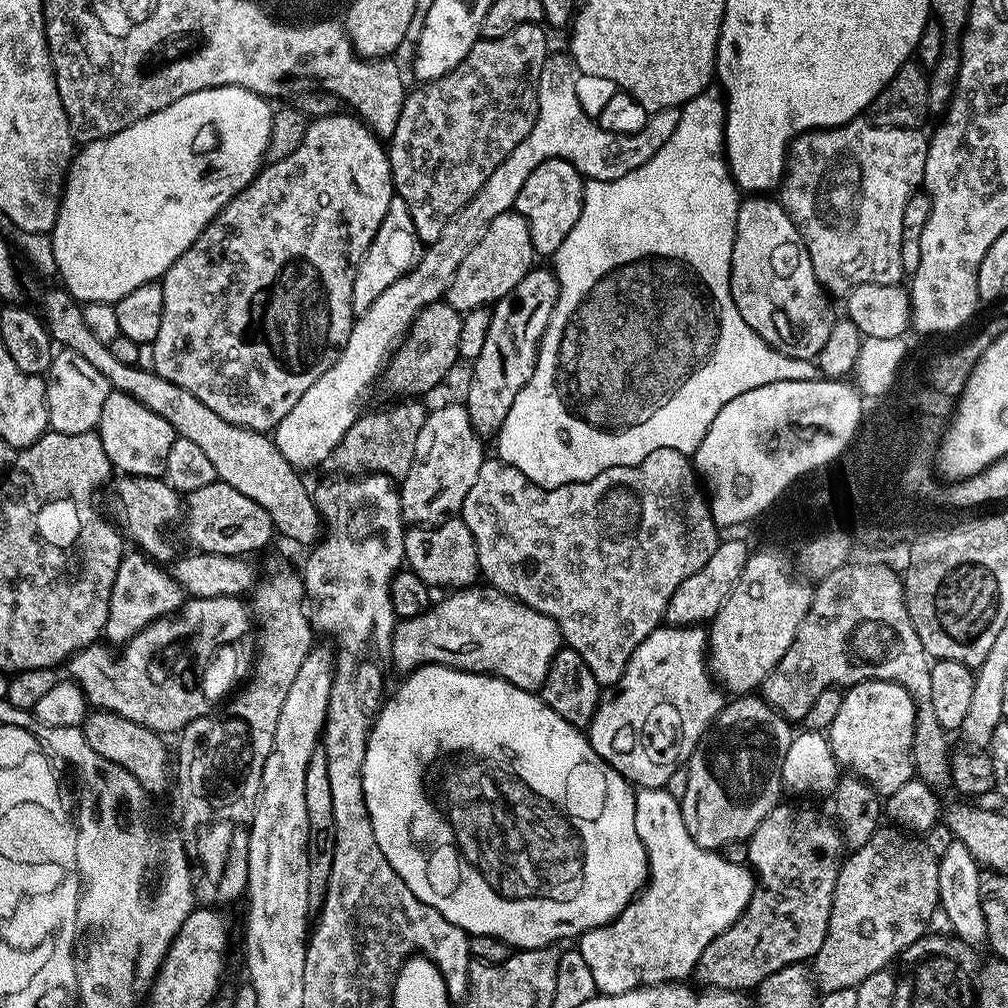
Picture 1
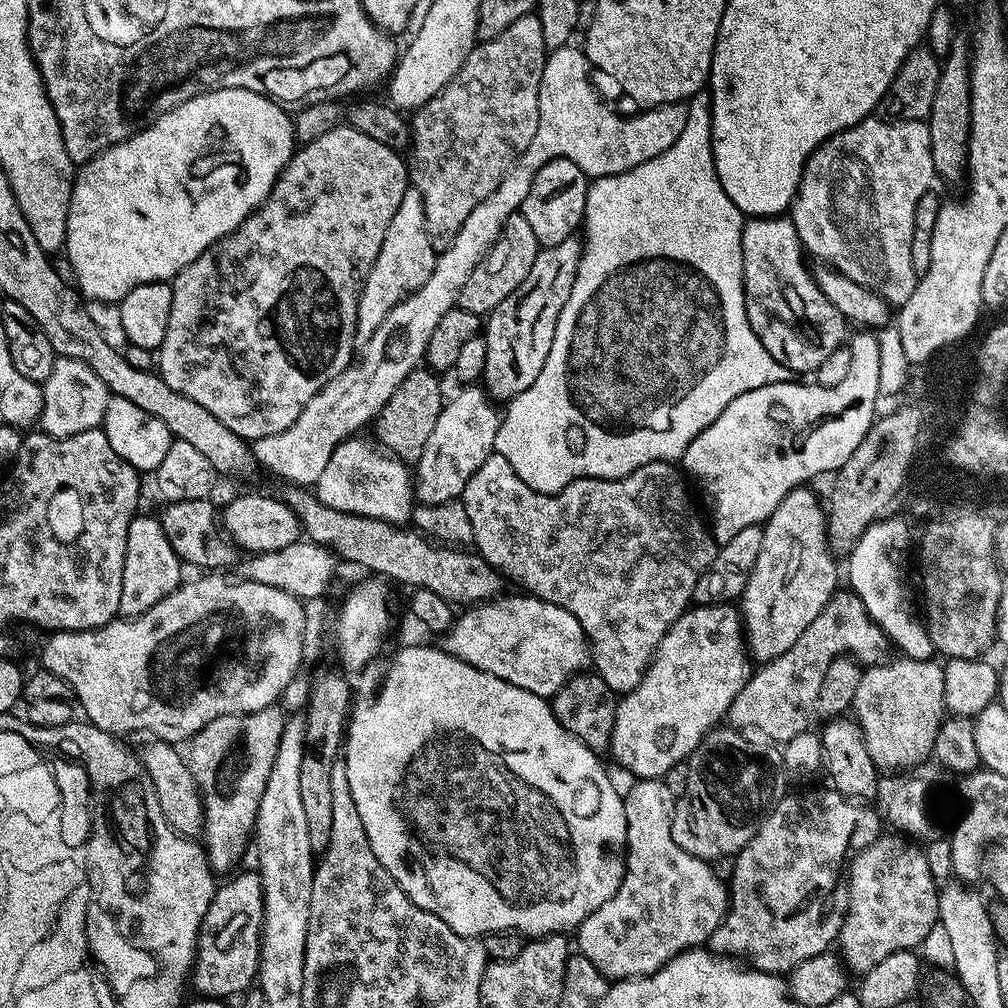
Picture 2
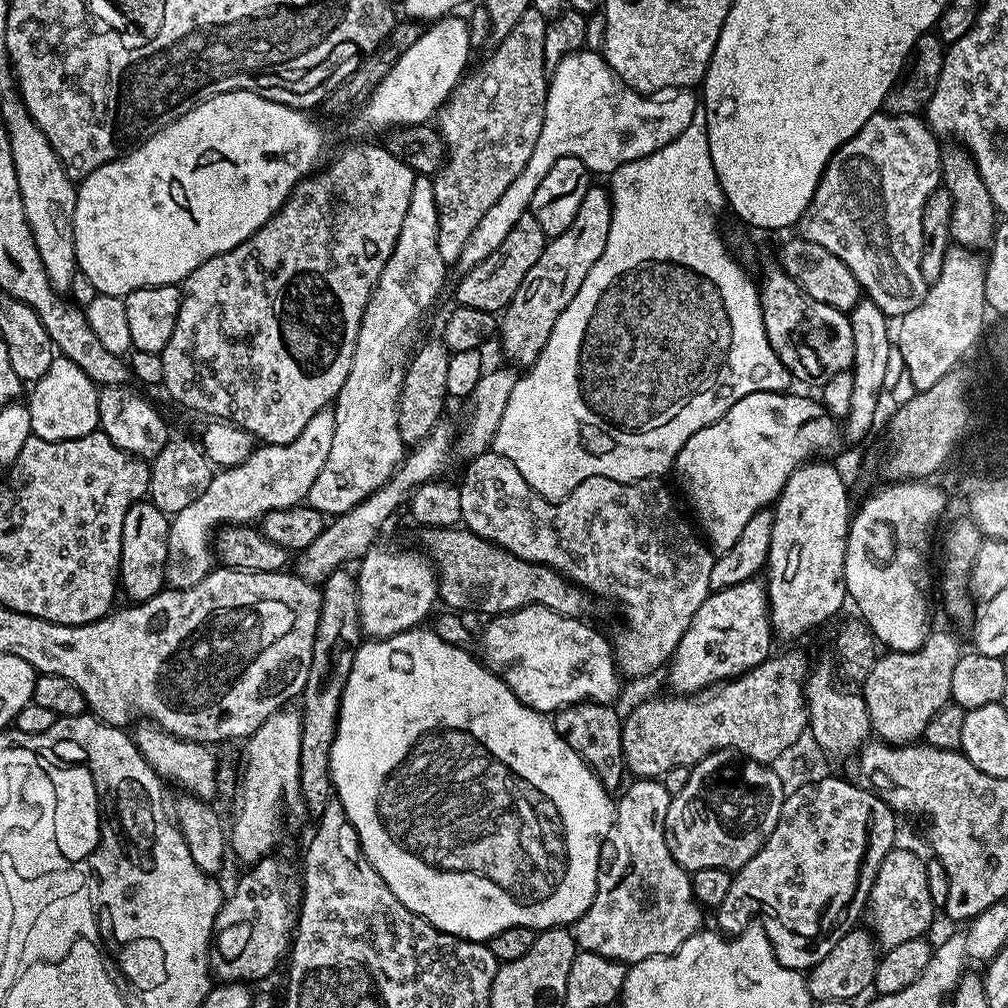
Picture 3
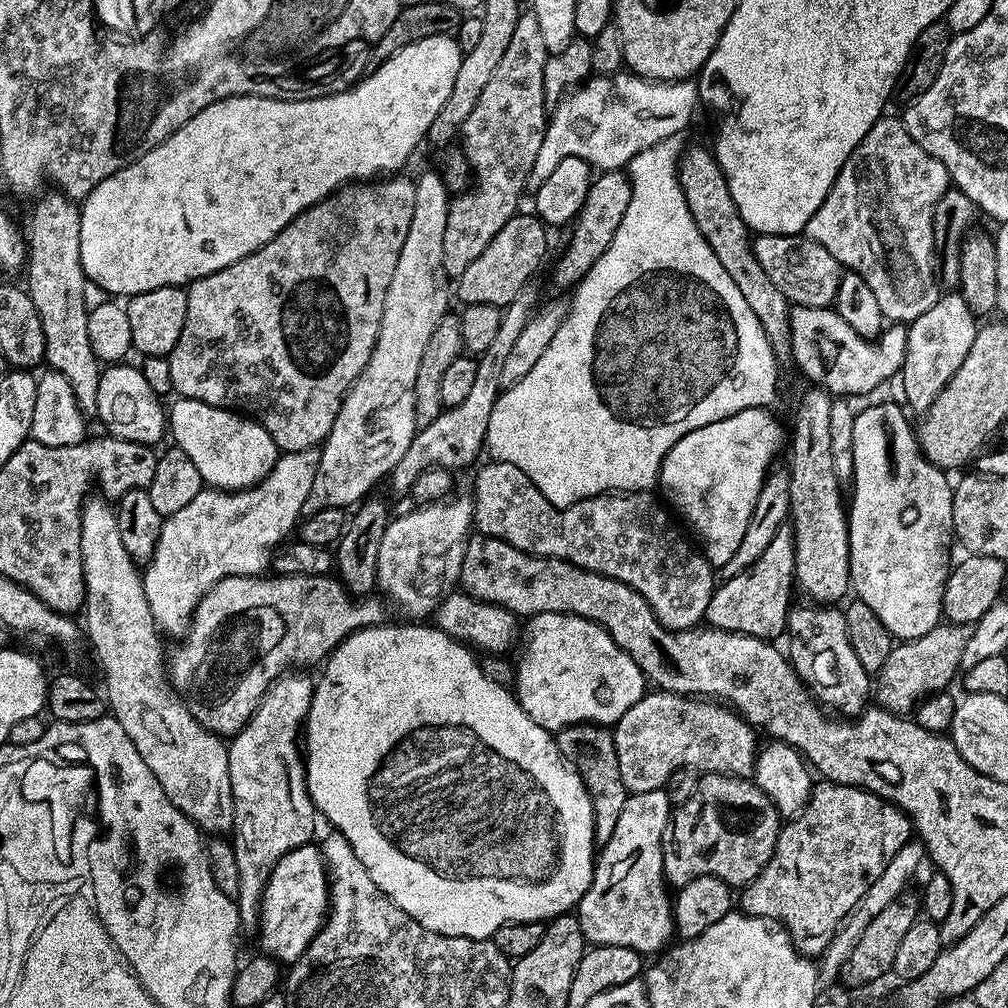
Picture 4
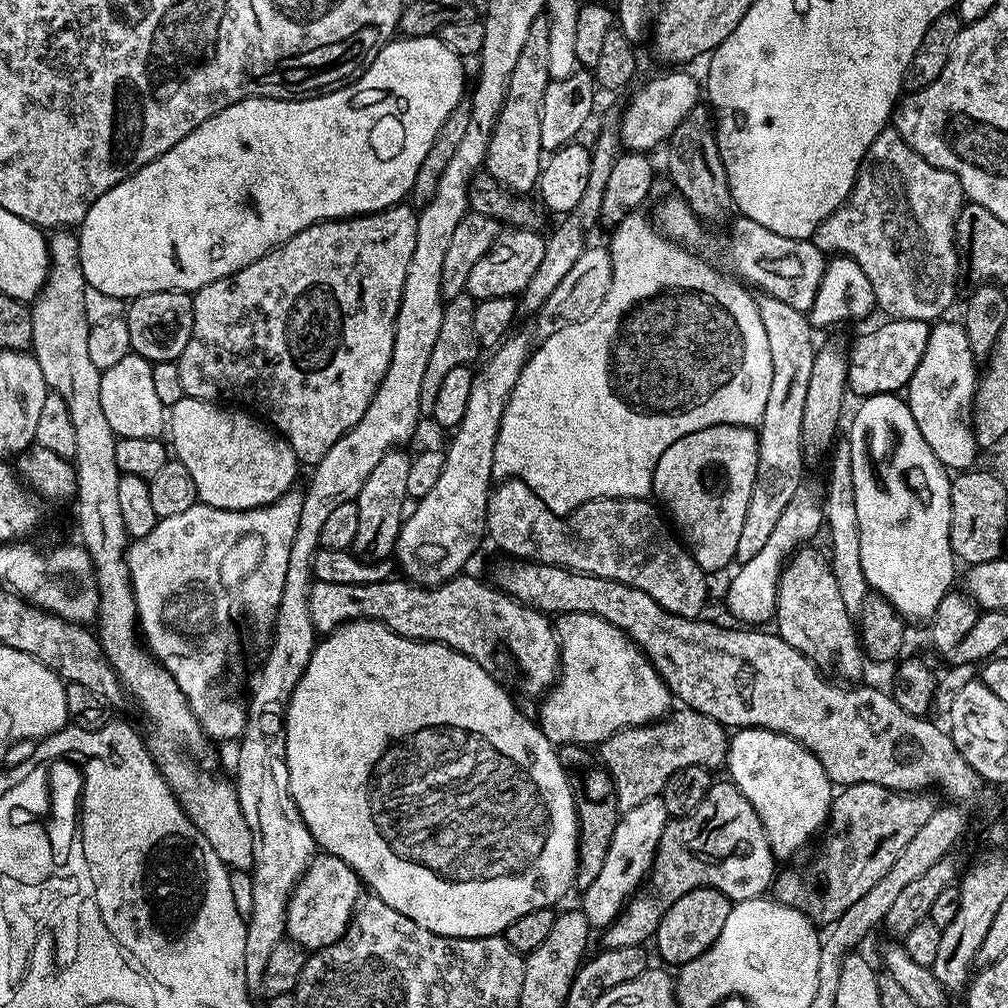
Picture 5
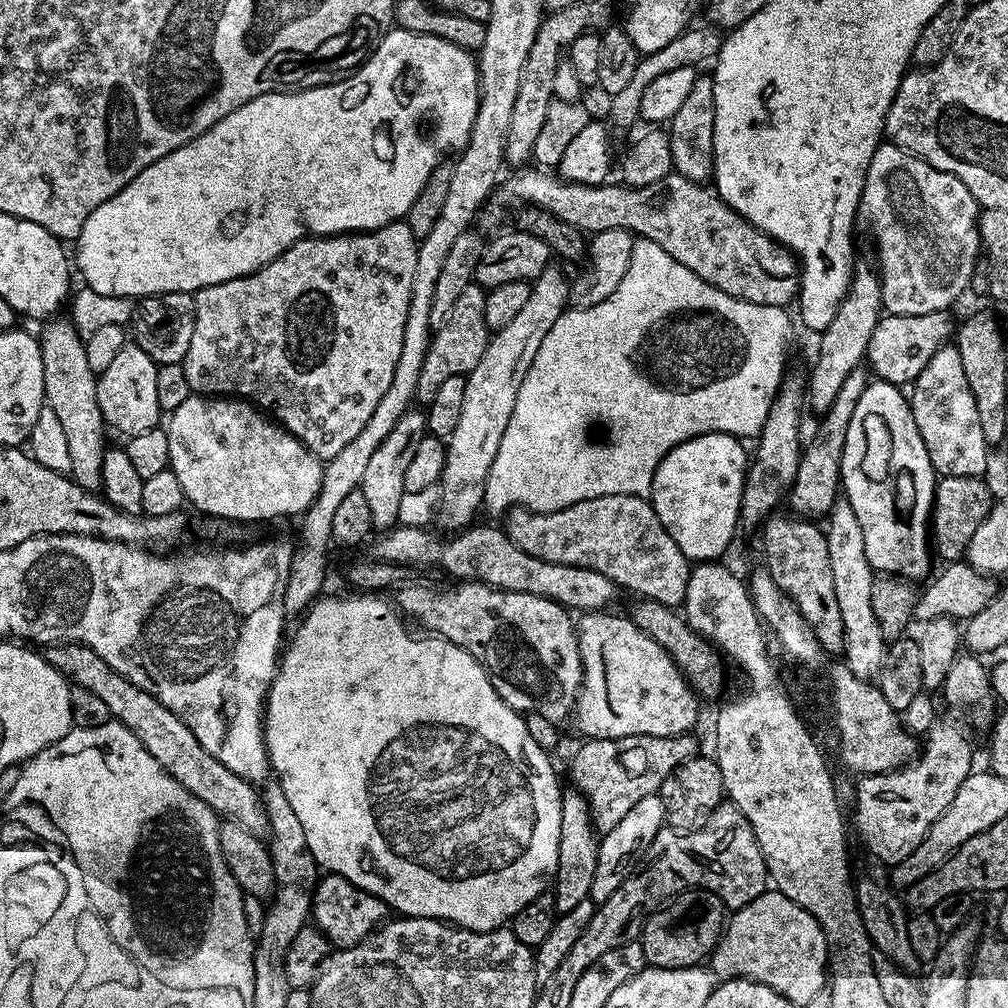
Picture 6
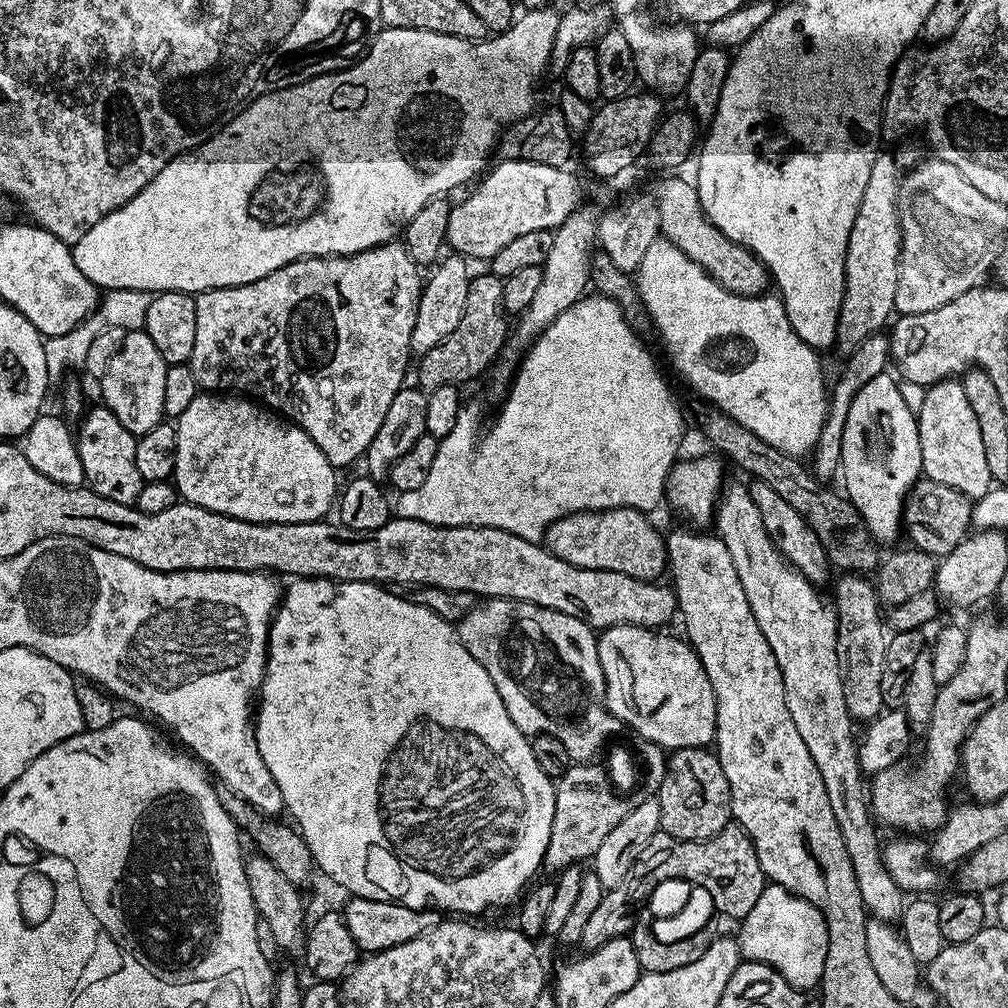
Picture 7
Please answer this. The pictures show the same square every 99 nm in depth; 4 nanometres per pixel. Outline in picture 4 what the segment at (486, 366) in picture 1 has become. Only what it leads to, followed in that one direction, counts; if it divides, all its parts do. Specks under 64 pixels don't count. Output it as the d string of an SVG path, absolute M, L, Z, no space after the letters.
M604 170L593 179L590 190L586 194L586 202L582 206L579 216L571 229L572 237L556 264L556 284L560 288L575 289L576 285L584 279L587 272L606 254L610 242L614 242L614 230L622 223L622 217L630 207L630 194L632 187L628 181L627 171Z

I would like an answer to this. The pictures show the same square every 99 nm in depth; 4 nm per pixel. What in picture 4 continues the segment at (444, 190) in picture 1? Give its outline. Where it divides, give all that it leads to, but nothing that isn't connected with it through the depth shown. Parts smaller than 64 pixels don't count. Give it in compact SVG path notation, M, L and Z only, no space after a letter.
M531 10L521 11L518 18L518 26L514 26L514 38L510 38L510 46L506 46L506 54L502 54L502 62L498 62L498 70L494 70L490 83L482 89L482 94L479 96L474 110L470 110L470 115L460 128L458 140L464 149L469 166L472 167L472 179L474 183L469 187L468 191L453 195L448 205L446 242L442 242L442 266L449 278L459 278L466 270L466 266L470 266L470 262L474 262L474 258L478 258L478 254L482 254L482 250L486 250L486 246L490 246L490 242L498 234L498 230L502 230L502 226L506 226L506 222L510 222L510 218L517 215L519 208L516 207L520 204L520 195L525 195L526 178L530 174L530 166L534 166L534 158L538 158L538 150L542 146L544 132L548 129L550 112L544 102L544 71L546 70L546 62L549 55L550 53L546 50L546 45L542 43L542 33L538 27L538 18L534 18Z

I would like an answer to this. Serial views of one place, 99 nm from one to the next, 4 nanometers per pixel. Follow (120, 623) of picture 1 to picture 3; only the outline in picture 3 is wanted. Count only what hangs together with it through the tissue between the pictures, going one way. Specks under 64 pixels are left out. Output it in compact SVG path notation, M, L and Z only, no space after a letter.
M145 498L132 504L126 510L126 523L122 525L122 554L120 555L119 587L129 596L129 601L139 602L154 598L162 591L168 575L168 525L170 518L158 506L152 504L151 499Z

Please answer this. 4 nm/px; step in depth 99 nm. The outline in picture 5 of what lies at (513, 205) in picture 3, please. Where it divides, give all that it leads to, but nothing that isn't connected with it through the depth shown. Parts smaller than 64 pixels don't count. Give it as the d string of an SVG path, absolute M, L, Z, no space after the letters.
M668 70L665 76L656 76L645 88L640 88L632 96L624 117L619 117L620 138L625 149L651 153L651 148L656 148L665 143L670 134L690 114L692 108L697 107L699 98L702 96L702 88L696 85L696 80L688 70Z

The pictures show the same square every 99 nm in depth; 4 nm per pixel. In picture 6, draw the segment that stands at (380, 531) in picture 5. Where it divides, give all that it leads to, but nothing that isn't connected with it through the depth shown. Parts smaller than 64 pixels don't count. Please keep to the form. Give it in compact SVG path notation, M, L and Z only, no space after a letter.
M410 410L394 422L394 428L386 438L382 438L382 446L374 450L370 457L370 463L366 466L366 471L362 474L362 482L358 489L366 498L370 506L370 518L372 527L376 530L387 530L397 527L398 506L402 506L404 497L404 483L406 482L406 470L410 467L410 462L414 459L414 453L418 451L418 442L426 435L426 416L423 411Z

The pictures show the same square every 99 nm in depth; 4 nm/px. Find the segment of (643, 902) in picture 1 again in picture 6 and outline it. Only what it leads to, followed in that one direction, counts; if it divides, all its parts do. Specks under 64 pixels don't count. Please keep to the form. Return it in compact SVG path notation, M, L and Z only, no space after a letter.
M657 794L642 798L642 802L634 802L626 818L622 818L622 822L614 826L614 830L603 833L598 850L598 870L594 870L594 886L591 895L593 901L599 902L610 898L610 894L614 894L614 890L618 890L618 886L622 886L622 882L637 871L638 865L651 852L654 838L665 824L662 798Z

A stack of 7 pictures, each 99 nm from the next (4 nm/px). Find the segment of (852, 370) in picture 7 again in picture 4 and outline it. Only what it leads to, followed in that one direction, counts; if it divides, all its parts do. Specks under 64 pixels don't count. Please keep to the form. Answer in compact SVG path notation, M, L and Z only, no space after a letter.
M785 522L774 534L774 542L766 546L762 558L754 562L742 574L727 577L724 585L712 593L708 607L707 623L726 632L741 632L759 640L775 641L775 636L783 637L788 627L788 609L793 603L794 593L794 554L796 539L792 533L791 523Z

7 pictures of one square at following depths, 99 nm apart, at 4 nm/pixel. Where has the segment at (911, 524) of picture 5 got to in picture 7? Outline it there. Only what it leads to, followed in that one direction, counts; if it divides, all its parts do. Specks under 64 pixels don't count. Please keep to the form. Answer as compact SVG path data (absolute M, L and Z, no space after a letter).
M885 374L874 378L858 390L850 414L846 414L840 459L843 491L863 518L865 529L877 542L901 535L904 497L921 479L924 470L916 413L906 406L900 384L892 381L890 376Z

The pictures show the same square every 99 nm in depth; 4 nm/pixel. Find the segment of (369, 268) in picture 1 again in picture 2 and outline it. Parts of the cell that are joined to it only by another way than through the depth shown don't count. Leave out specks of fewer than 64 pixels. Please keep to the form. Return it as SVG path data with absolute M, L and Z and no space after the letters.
M409 187L402 194L402 203L394 218L390 218L390 226L386 226L386 238L382 238L382 250L378 258L374 258L374 266L370 266L370 274L360 291L358 298L358 318L356 319L356 338L363 342L369 340L382 326L382 318L398 306L411 292L418 290L436 265L438 249L433 246L426 230L426 214L422 206L422 194L417 188Z

